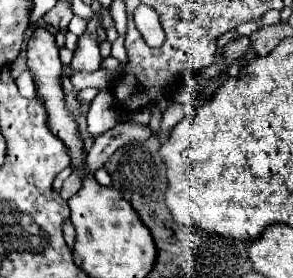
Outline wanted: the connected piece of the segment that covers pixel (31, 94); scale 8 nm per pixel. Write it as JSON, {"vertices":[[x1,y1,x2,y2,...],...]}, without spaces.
{"vertices":[[25,70,25,72,17,78,17,86,19,86,19,92,23,97,29,99,35,98,36,92,33,81,33,72,31,72,31,70]]}

